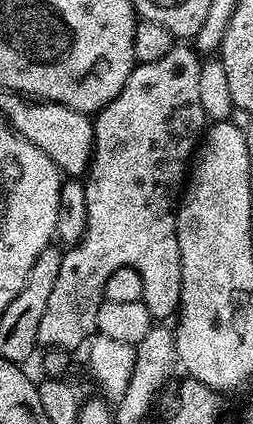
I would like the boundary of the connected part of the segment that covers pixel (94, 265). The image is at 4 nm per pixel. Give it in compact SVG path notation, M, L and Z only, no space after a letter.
M175 45L169 50L167 57L159 57L159 61L137 63L134 66L131 77L127 77L119 97L112 99L102 111L96 112L93 119L93 158L89 160L89 170L83 179L87 203L86 231L76 244L70 246L62 254L59 275L55 280L55 285L52 286L51 297L47 300L47 307L39 322L37 342L42 348L64 347L66 349L74 349L73 347L79 346L80 343L81 346L88 344L97 329L97 314L99 313L99 305L105 298L107 277L111 277L111 273L115 273L115 269L120 267L136 267L138 269L149 267L149 271L147 270L147 302L154 320L165 321L169 314L170 318L180 308L183 269L181 268L181 254L179 253L179 241L177 240L177 209L179 206L179 187L177 191L177 182L180 179L182 182L186 178L187 168L194 158L199 146L199 140L207 126L205 110L203 109L203 104L199 102L199 69L201 65L202 60L192 46Z

